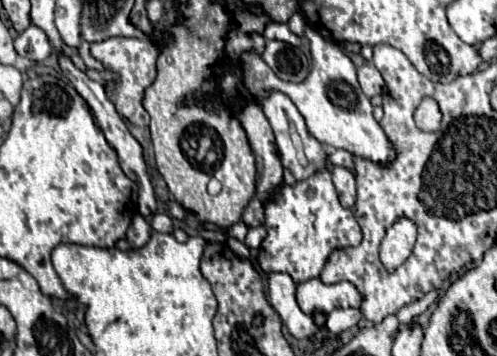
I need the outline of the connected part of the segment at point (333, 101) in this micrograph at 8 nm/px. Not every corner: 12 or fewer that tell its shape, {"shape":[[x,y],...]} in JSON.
{"shape":[[306,27],[312,71],[282,81],[240,55],[256,99],[278,89],[320,143],[380,165],[394,145],[372,115],[354,63]]}

